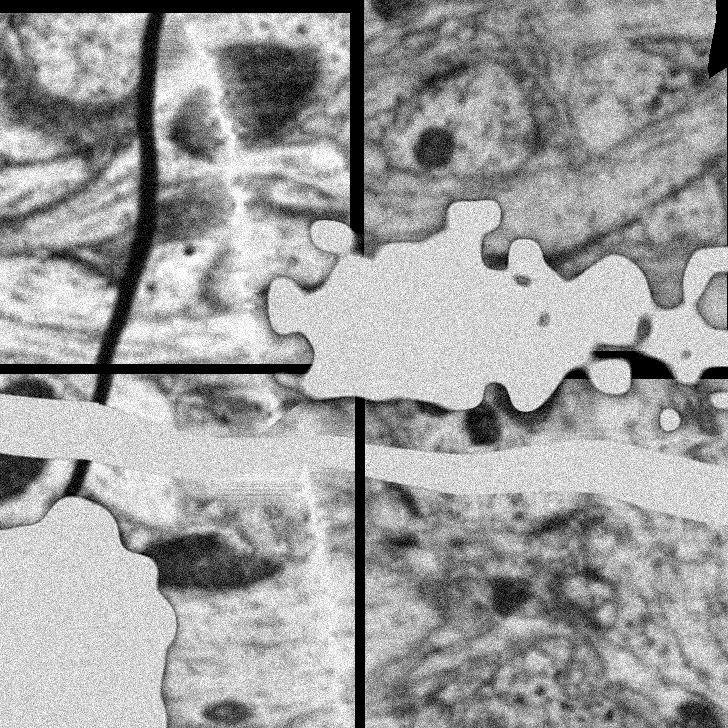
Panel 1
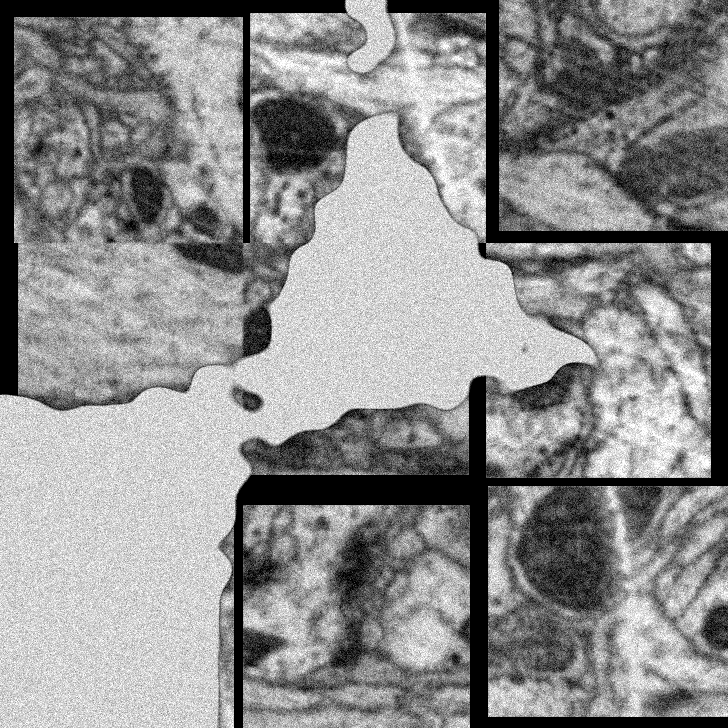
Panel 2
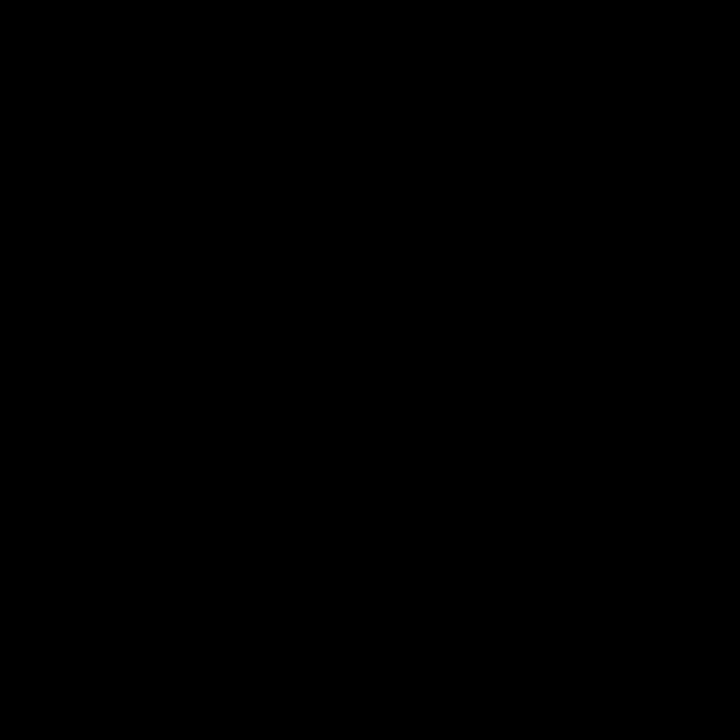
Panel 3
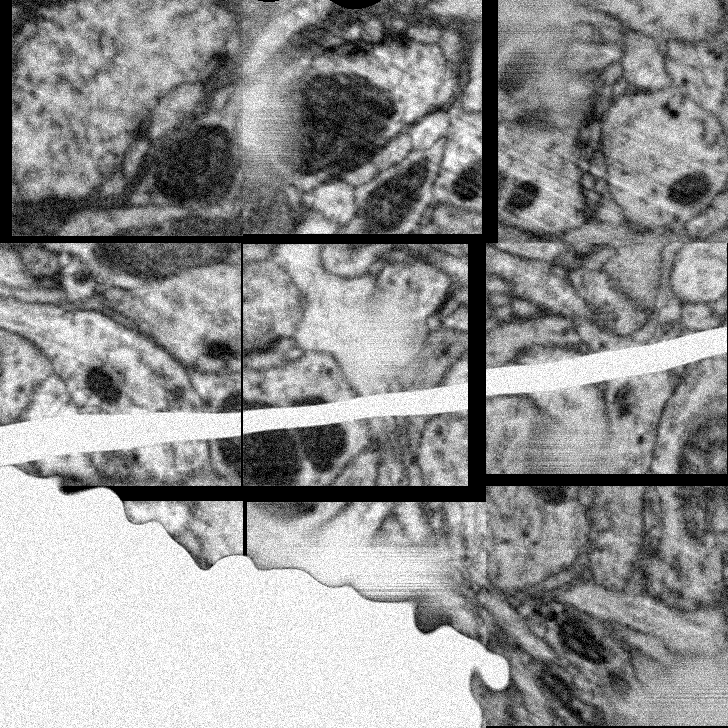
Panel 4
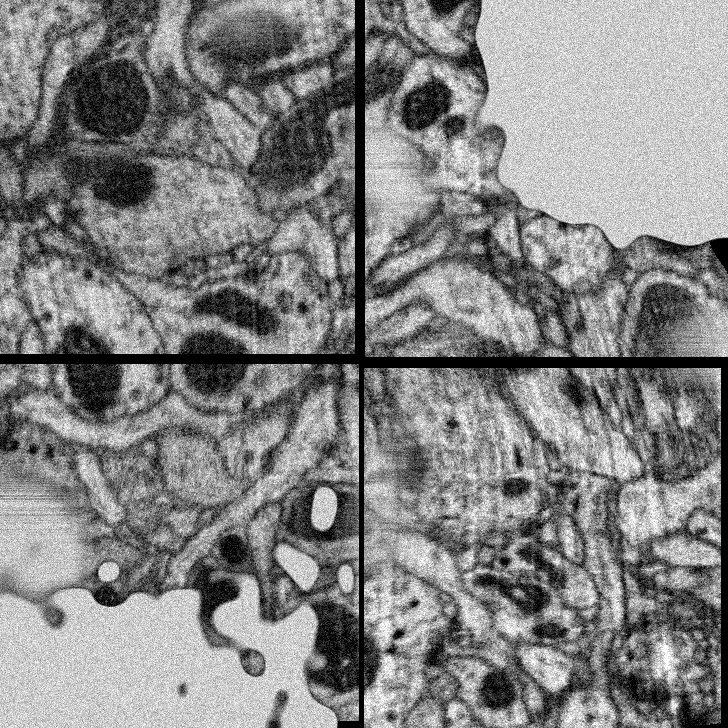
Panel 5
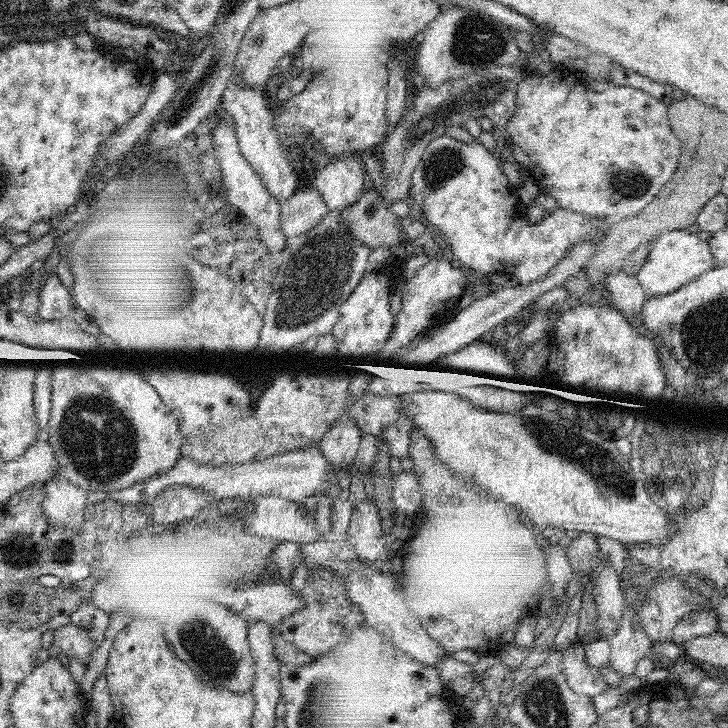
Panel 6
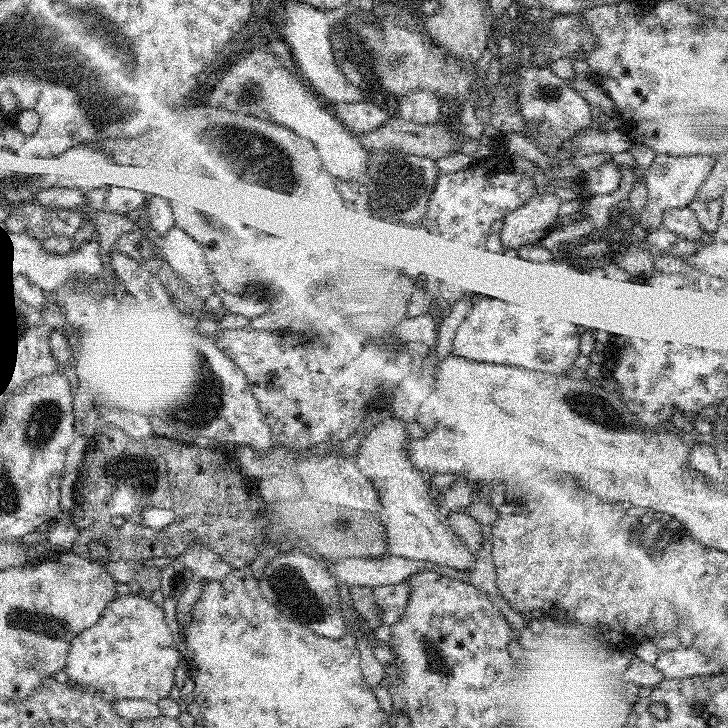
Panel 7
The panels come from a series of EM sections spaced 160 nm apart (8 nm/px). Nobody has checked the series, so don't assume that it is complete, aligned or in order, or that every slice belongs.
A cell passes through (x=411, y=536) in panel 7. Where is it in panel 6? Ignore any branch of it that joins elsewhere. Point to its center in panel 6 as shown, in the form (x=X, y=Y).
(x=381, y=595)

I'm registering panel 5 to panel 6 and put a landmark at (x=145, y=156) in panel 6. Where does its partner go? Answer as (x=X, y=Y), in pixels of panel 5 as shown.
(x=99, y=70)

